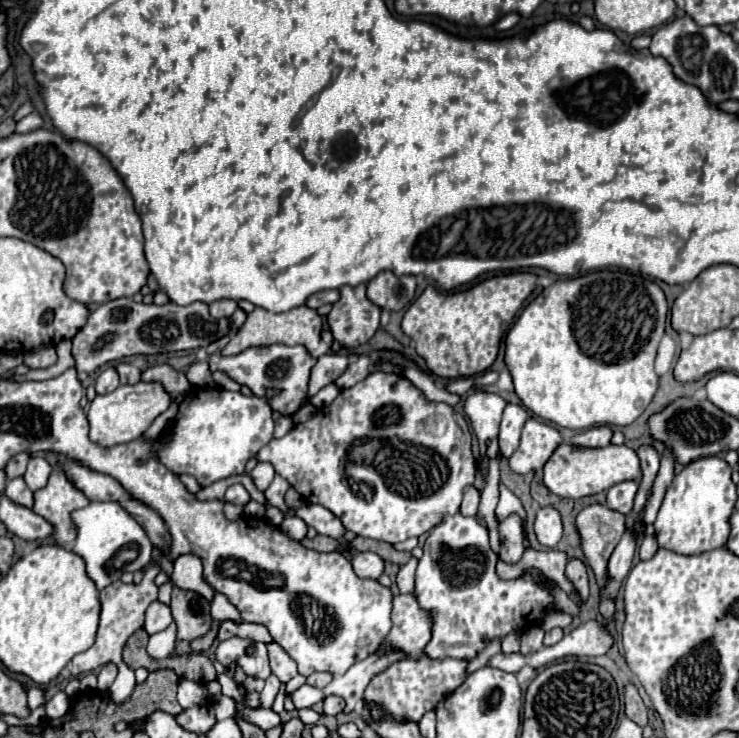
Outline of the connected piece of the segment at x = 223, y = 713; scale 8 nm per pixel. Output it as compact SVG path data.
M221 695L214 704L215 715L218 720L224 720L235 716L235 701L232 698Z

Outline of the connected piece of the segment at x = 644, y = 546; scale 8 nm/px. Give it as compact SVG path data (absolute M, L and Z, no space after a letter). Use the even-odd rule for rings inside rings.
M647 534L647 536L643 538L643 542L641 542L641 548L639 548L639 552L641 552L643 560L649 560L649 558L653 558L653 554L655 554L657 550L659 550L659 546L657 546L657 540L655 540L655 536Z

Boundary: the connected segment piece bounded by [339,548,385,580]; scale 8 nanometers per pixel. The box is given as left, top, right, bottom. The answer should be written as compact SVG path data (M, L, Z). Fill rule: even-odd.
M339 548L339 552L343 552L345 558L351 560L353 570L359 578L371 578L371 580L379 580L379 576L385 570L385 560L381 556L377 556L375 552L359 552L359 554L351 554L345 552L343 548Z

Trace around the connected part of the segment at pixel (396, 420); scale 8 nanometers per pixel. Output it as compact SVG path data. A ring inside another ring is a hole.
M377 372L349 390L341 390L333 404L323 410L323 420L317 414L305 424L295 426L283 438L273 438L259 450L257 460L271 462L275 472L287 478L305 500L315 498L315 504L331 510L347 530L357 536L397 544L433 530L443 516L457 514L465 488L475 484L471 440L473 434L465 416L457 414L449 404L427 400L407 378L397 382L397 378Z

